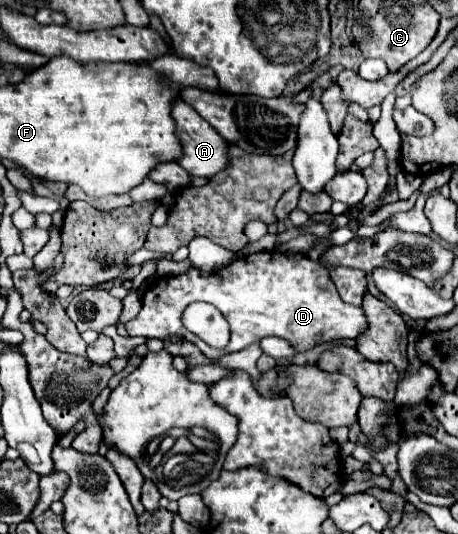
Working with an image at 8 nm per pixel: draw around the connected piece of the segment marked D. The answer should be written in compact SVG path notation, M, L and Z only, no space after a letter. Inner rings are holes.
M253 253L247 259L235 259L230 265L220 269L218 273L219 275L201 277L199 269L193 267L185 275L169 275L169 277L161 277L161 279L153 281L143 295L143 307L141 307L139 315L125 323L127 333L131 337L143 335L143 337L149 337L149 339L153 339L153 337L163 339L163 337L169 337L169 335L179 335L179 337L195 343L209 359L219 359L227 353L241 351L243 347L251 345L251 343L259 343L263 337L269 337L269 335L285 339L289 345L293 345L293 349L297 353L303 353L303 351L309 351L309 349L313 349L315 345L321 345L321 343L335 343L335 341L343 341L343 339L355 341L359 335L363 335L367 331L369 321L367 321L363 307L355 307L355 305L341 301L331 277L329 277L329 271L323 265L311 261L307 255L301 255L301 253L295 253L295 255ZM193 301L205 301L205 303L215 305L223 313L223 317L229 321L231 341L225 349L209 347L205 341L201 341L197 335L189 333L183 327L181 313Z

